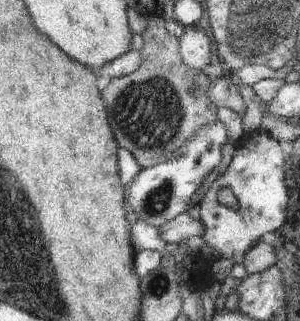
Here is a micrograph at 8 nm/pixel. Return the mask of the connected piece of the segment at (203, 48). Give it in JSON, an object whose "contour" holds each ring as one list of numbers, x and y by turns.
{"contour":[[199,26,185,28,179,39,180,54,183,62,190,68,203,71,210,64,212,40]]}

